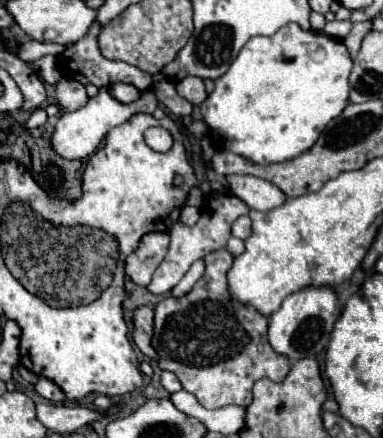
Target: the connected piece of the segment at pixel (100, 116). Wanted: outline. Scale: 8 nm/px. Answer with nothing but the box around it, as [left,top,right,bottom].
[51,87,157,159]

